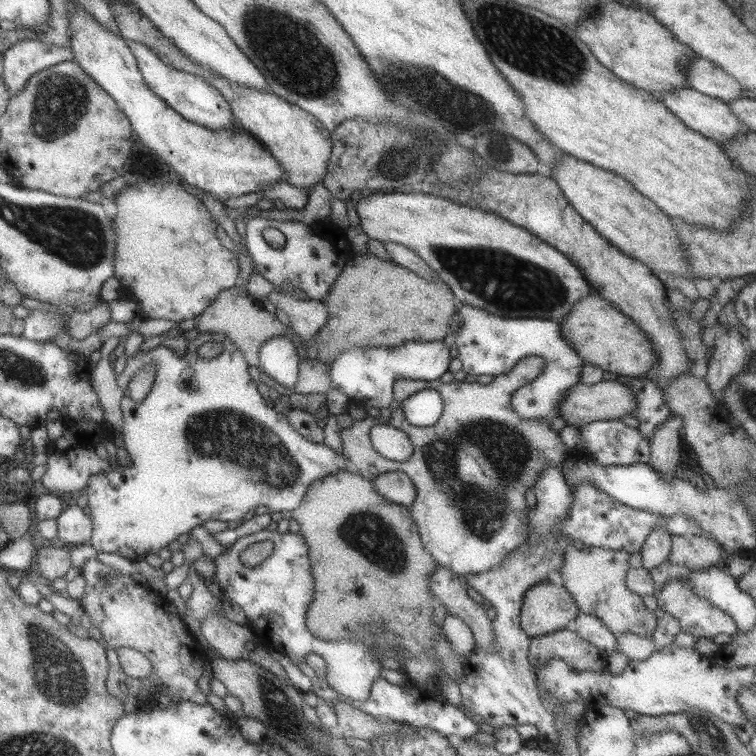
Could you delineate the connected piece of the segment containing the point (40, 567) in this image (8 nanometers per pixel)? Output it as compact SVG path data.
M38 546L36 557L34 573L51 581L66 576L67 570L71 567L70 550L66 546Z

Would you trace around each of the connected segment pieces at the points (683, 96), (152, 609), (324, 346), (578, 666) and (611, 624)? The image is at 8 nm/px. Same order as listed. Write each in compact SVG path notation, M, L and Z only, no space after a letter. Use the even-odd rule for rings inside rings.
M681 87L679 89L673 89L667 93L661 93L657 98L663 102L663 106L667 108L668 112L671 112L675 118L687 128L693 130L693 132L699 133L709 140L713 140L719 144L725 144L735 139L735 135L745 132L749 132L747 128L737 121L735 114L730 112L727 103L711 98L706 94L701 94L697 90L693 90L691 87Z
M95 557L87 559L85 563L81 565L80 575L84 578L85 586L83 596L78 600L79 604L89 616L90 626L95 626L95 628L100 631L102 638L107 642L107 647L105 647L107 660L109 662L108 675L105 682L107 692L123 702L127 695L132 695L136 698L139 689L146 691L148 696L155 692L161 693L163 684L166 684L169 690L169 696L175 694L181 701L186 700L194 702L195 704L205 704L206 696L201 692L199 687L197 687L197 679L203 672L204 662L207 657L205 650L190 633L187 626L183 623L182 618L179 618L177 614L165 610L161 593L155 592L146 584L133 581L129 575L113 570L113 568L108 565L99 562ZM121 647L133 648L143 653L143 655L151 661L151 674L146 679L131 678L121 670L116 653L116 648ZM121 682L127 687L127 692L121 692L119 690L118 686Z
M372 254L351 256L331 283L323 303L327 307L327 322L316 331L316 344L313 349L317 353L316 360L325 365L330 364L344 350L351 348L394 348L407 341L443 340L449 333L449 326L458 307L453 293L441 280L425 282L405 267ZM383 308L385 318L381 316L381 312L377 314L377 310Z
M569 628L530 637L527 660L534 667L541 667L551 659L561 659L575 671L605 671L608 653L601 650Z
M567 542L561 555L561 584L571 594L578 612L595 616L615 636L633 632L641 638L652 638L657 626L657 617L643 605L642 597L625 586L629 553L623 550L605 550L601 547L583 546L577 549Z

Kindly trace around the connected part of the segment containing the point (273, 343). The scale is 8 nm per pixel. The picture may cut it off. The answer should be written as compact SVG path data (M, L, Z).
M286 337L268 339L258 353L259 371L289 388L297 381L299 360L293 344Z

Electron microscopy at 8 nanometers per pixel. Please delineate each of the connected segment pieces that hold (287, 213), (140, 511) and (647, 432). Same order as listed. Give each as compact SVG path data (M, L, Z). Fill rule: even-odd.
M316 182L315 185L311 185L309 189L307 202L303 205L303 208L299 210L284 209L277 210L277 208L269 210L259 210L255 206L249 208L247 212L240 218L234 221L234 226L237 234L239 234L242 243L245 245L245 221L249 218L261 217L273 220L297 220L299 222L305 222L305 224L311 224L316 221L328 220L331 212L330 202L333 196L331 196L330 190L321 182Z
M220 330L199 332L199 336L189 342L187 354L184 359L175 358L171 349L158 345L147 352L136 352L131 358L123 358L120 362L116 376L120 390L126 391L127 383L139 367L155 365L156 374L151 390L142 402L133 402L126 393L120 401L123 416L121 438L125 450L129 452L131 466L119 466L111 472L96 473L89 478L84 488L92 520L90 545L98 552L118 554L136 563L147 554L157 554L161 548L167 548L167 544L179 534L189 533L191 528L203 524L205 520L229 522L245 519L260 505L271 512L292 511L299 506L304 492L311 485L325 476L349 470L346 469L348 462L341 451L333 451L323 443L303 438L293 430L286 416L277 414L265 402L265 398L259 396L256 382L247 374L243 356L225 333ZM209 340L223 344L223 351L219 356L203 362L203 358L195 356L195 352ZM187 354L193 354L195 364L185 362ZM191 372L193 386L183 386L185 376L191 376Z
M631 377L625 384L636 399L636 410L631 412L631 416L638 420L637 430L647 439L647 442L650 442L653 429L663 425L663 422L667 421L667 417L672 413L665 405L662 391L657 383L646 377Z

